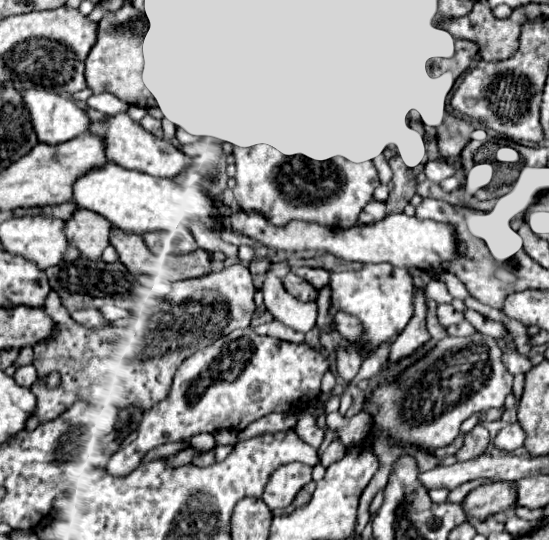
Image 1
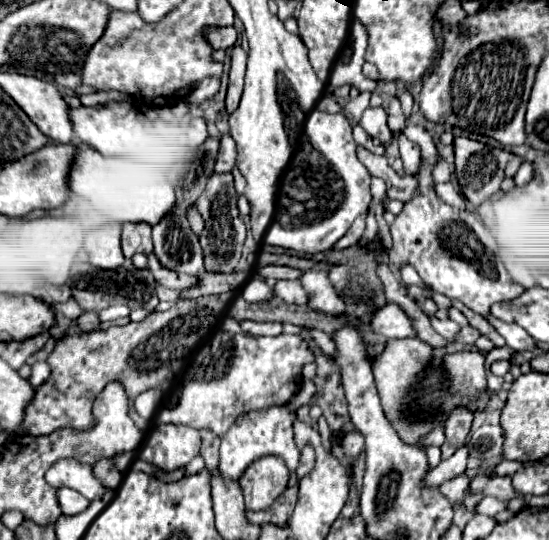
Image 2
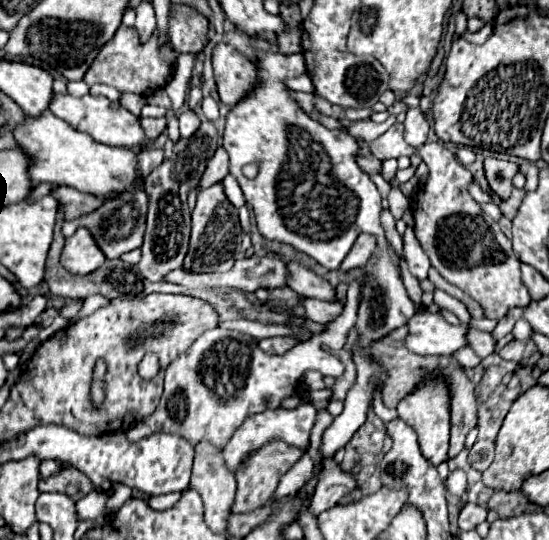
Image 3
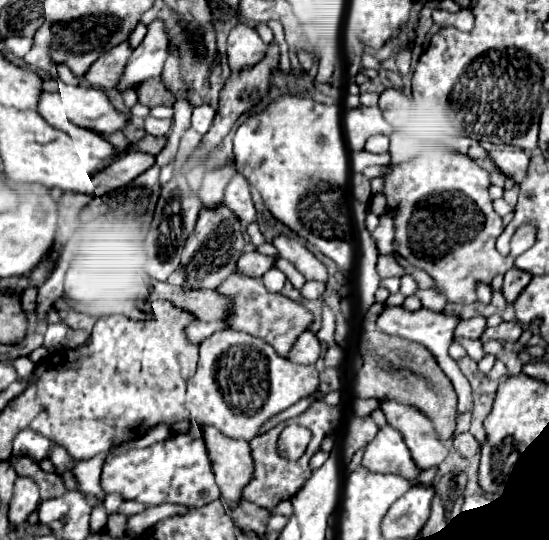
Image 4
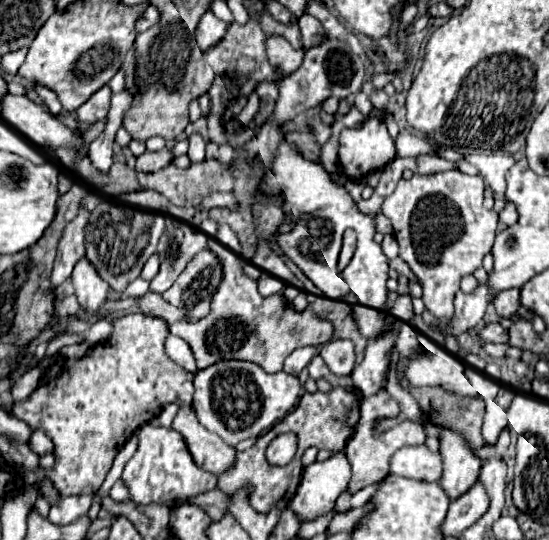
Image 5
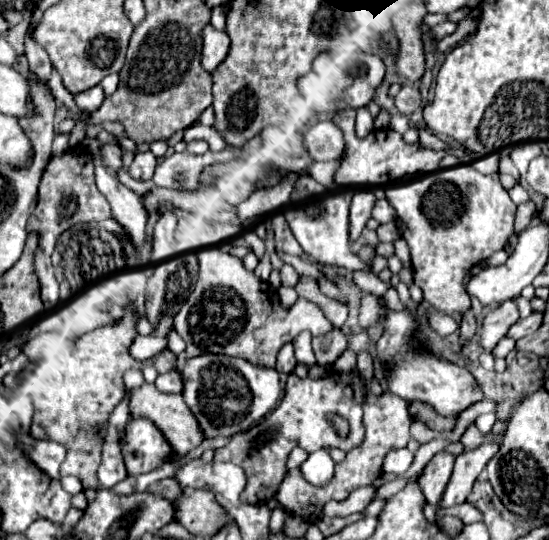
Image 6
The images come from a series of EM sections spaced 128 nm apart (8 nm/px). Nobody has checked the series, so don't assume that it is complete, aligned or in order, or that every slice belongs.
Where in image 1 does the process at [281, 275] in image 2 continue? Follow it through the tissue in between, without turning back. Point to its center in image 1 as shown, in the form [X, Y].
[319, 279]

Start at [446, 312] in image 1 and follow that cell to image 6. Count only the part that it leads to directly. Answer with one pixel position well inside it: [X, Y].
[527, 326]

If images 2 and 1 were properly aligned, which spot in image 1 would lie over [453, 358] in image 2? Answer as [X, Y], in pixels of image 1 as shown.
[466, 354]

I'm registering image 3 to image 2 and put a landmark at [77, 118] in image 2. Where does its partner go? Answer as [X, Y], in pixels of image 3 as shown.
[76, 113]

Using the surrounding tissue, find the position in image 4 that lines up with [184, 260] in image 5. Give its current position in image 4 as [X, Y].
[180, 245]

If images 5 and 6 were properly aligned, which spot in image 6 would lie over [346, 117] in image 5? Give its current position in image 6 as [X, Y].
[364, 123]

